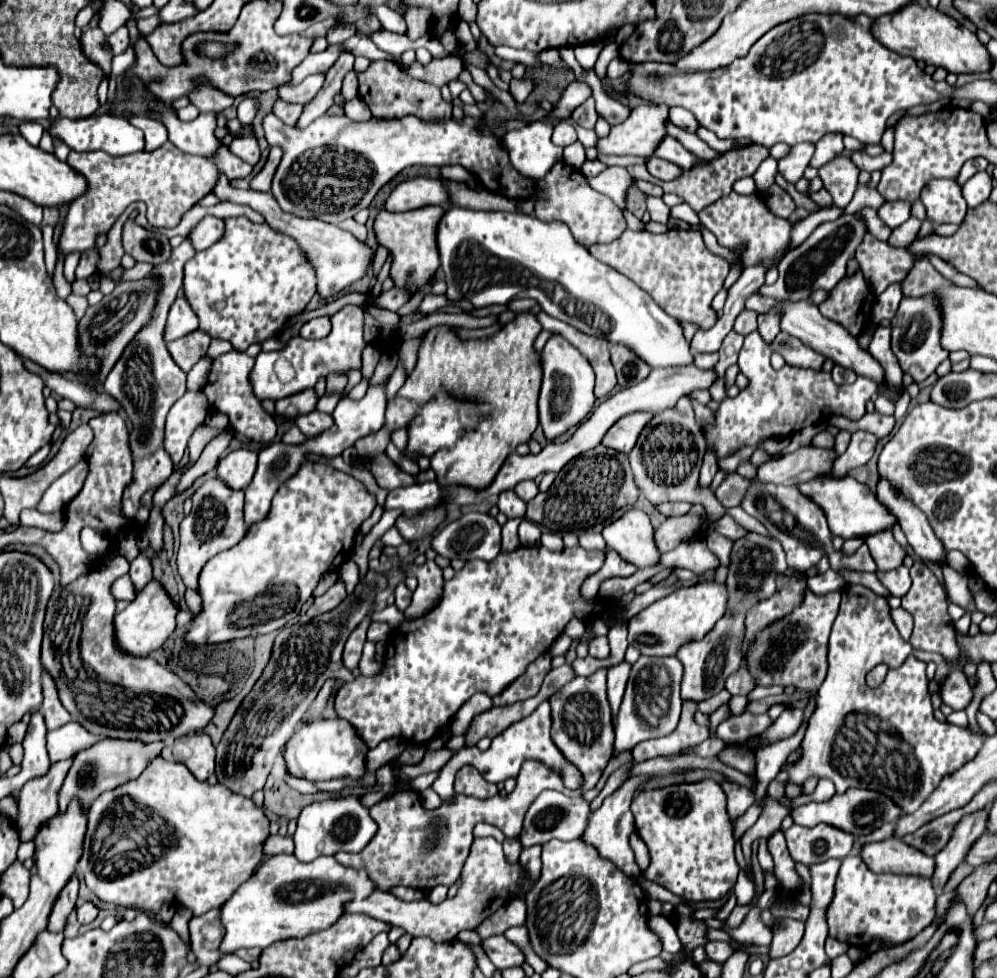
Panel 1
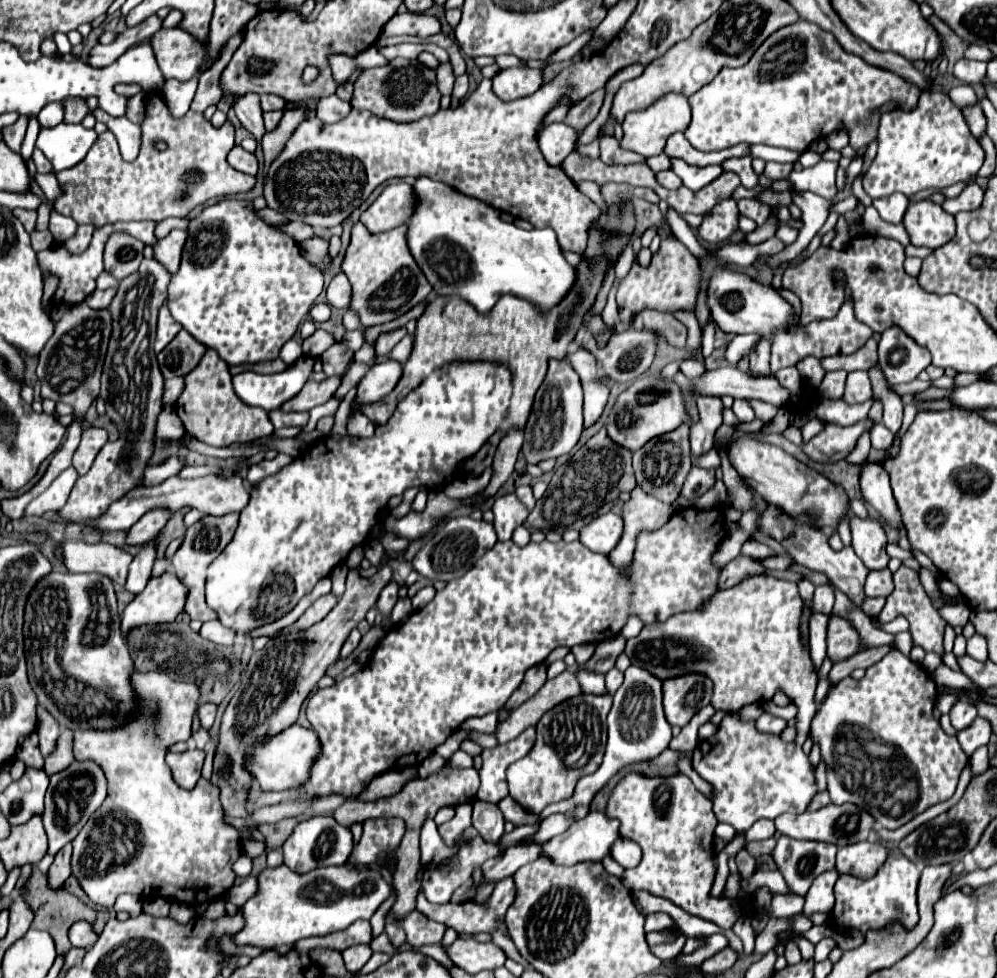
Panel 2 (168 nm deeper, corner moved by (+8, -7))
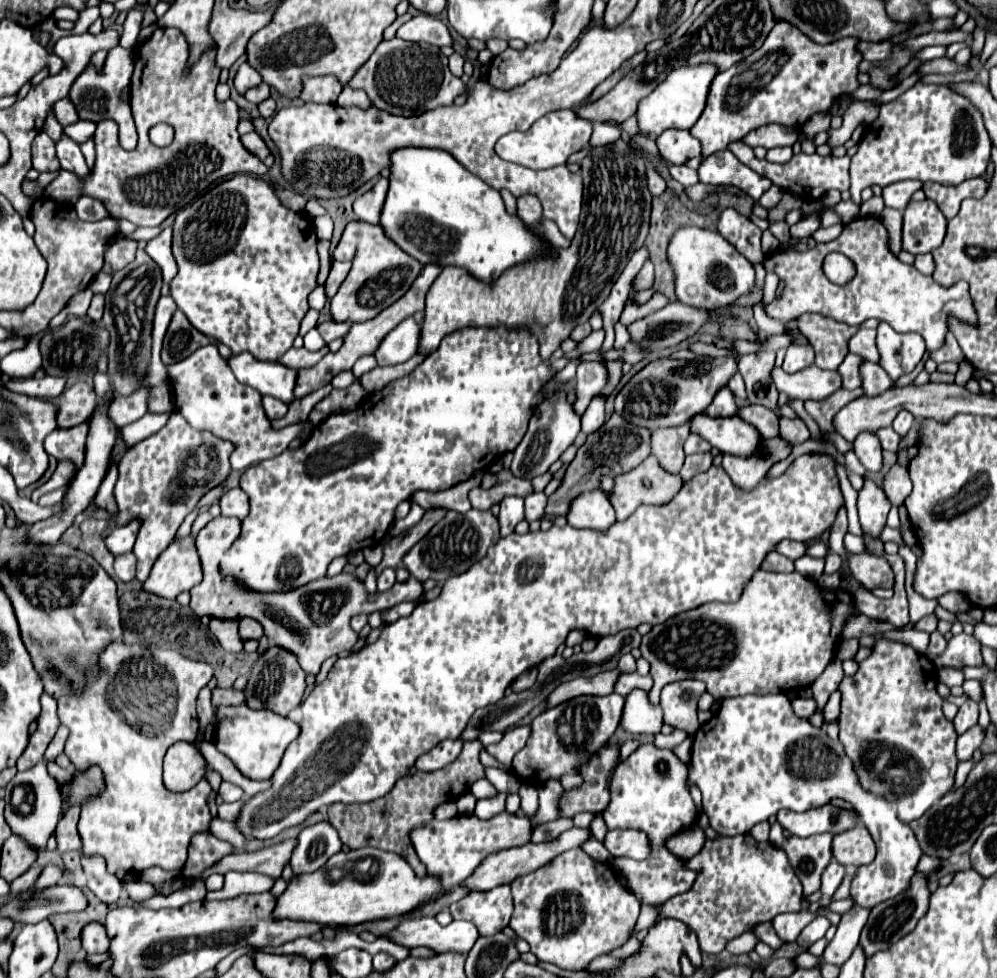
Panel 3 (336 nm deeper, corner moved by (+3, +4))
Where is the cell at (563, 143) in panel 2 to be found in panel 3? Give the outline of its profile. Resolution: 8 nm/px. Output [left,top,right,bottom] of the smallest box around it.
[496,109,592,169]

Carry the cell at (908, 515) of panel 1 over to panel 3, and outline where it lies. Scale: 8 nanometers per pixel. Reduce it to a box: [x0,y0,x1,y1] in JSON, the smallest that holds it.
[854,433,882,473]

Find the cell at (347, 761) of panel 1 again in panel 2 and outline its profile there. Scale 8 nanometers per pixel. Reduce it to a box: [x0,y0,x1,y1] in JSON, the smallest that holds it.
[243,724,319,790]

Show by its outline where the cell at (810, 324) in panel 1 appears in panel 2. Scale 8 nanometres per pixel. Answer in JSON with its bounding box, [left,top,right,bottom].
[707,264,791,336]

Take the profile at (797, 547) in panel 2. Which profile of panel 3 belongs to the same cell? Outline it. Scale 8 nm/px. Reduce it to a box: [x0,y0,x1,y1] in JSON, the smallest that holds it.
[854,537,908,627]

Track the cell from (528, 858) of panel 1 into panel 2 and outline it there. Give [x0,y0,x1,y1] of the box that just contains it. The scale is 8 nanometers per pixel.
[416,878,515,934]

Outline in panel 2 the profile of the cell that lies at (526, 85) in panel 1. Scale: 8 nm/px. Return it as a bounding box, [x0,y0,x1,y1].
[493,66,545,102]

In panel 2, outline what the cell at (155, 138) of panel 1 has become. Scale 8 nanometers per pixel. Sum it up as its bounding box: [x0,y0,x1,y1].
[91,108,141,162]

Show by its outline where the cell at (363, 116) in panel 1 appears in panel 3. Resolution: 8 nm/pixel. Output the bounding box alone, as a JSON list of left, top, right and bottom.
[300,75,342,103]

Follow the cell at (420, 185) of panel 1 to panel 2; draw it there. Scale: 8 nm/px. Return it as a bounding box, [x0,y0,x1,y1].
[359,182,415,234]

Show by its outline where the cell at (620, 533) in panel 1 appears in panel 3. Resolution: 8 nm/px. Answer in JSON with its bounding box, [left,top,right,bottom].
[568,491,616,531]

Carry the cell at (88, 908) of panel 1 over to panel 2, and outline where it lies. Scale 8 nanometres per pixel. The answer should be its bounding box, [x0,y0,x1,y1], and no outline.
[69,922,97,950]

